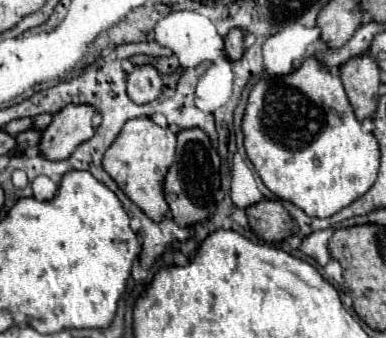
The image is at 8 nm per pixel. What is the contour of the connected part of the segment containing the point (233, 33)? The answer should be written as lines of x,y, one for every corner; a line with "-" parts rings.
233,27
229,31
229,35
225,37
225,51
231,61
237,61
243,57
243,53
245,53
243,41
245,41
245,35
243,35
243,29
239,29
239,27

